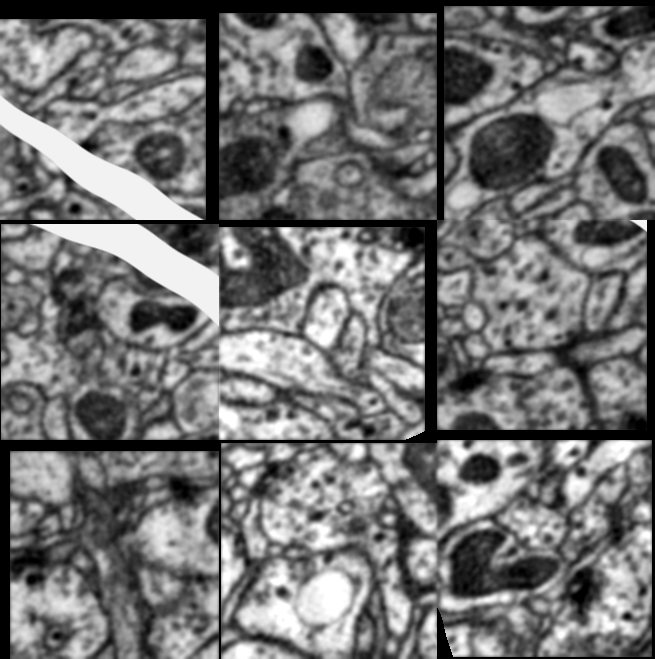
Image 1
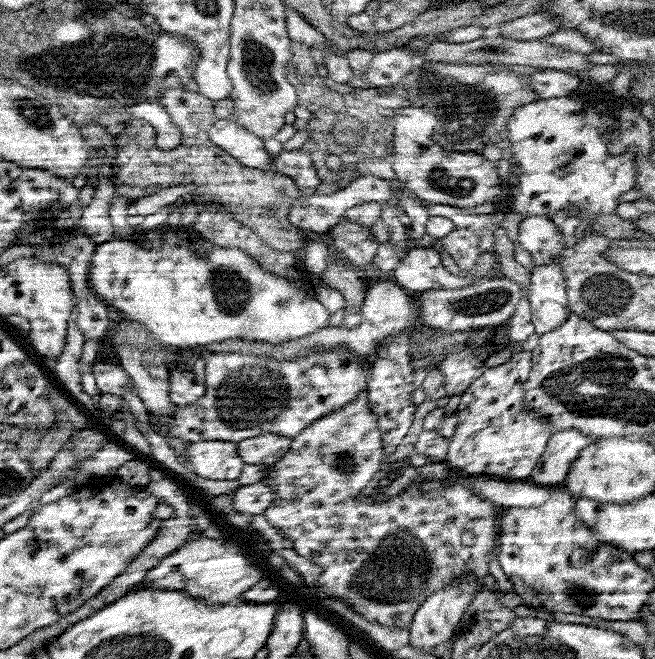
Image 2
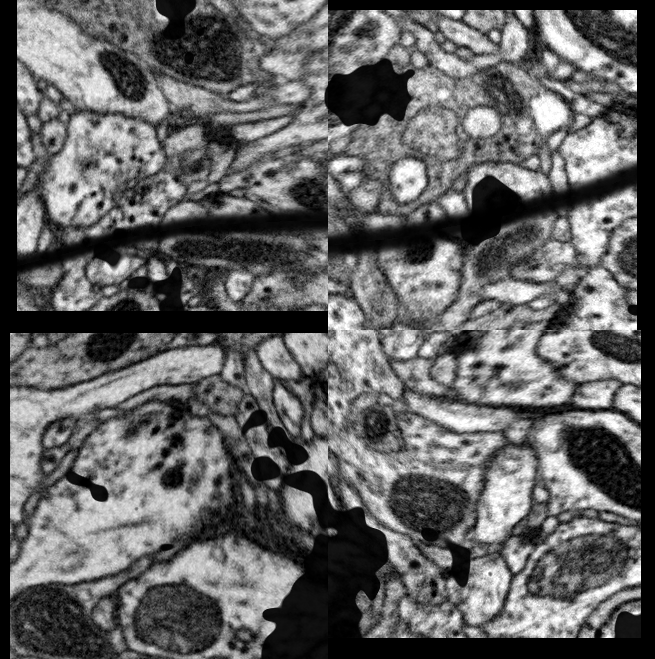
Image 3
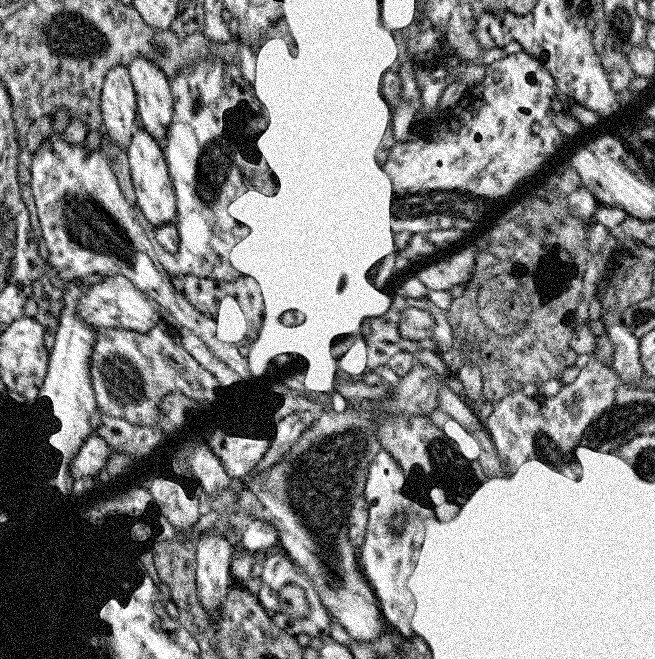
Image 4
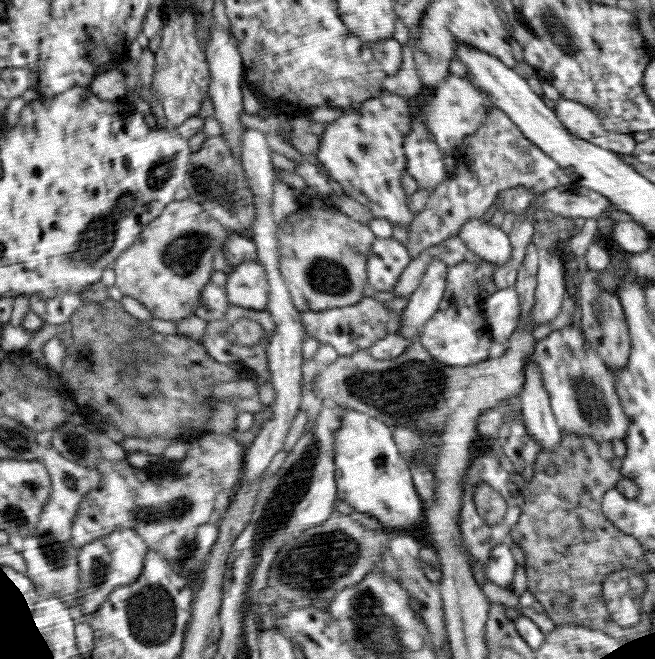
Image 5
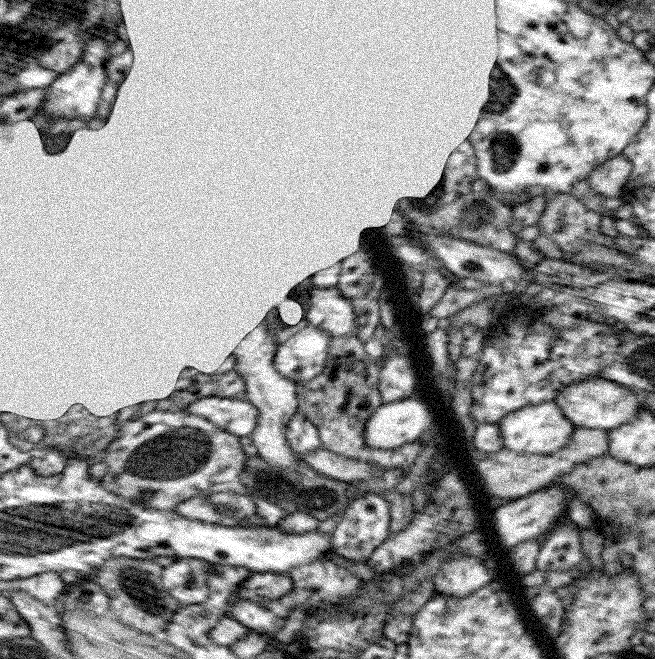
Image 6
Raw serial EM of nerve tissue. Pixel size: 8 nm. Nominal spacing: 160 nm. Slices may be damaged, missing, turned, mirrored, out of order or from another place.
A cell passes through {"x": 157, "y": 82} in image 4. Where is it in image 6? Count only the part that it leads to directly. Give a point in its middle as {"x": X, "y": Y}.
{"x": 592, "y": 402}

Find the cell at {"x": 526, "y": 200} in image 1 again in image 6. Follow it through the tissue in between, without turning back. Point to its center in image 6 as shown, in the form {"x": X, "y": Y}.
{"x": 302, "y": 356}

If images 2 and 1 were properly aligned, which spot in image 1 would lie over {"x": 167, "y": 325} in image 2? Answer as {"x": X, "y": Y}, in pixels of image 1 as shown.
{"x": 188, "y": 579}

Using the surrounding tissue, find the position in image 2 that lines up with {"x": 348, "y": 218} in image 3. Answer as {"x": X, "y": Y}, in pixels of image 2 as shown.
{"x": 308, "y": 215}

